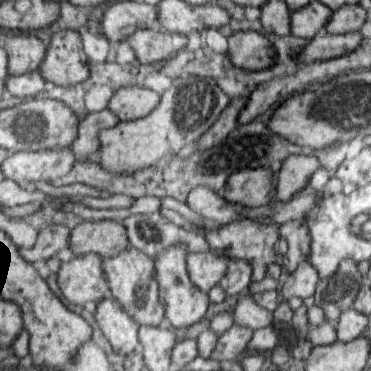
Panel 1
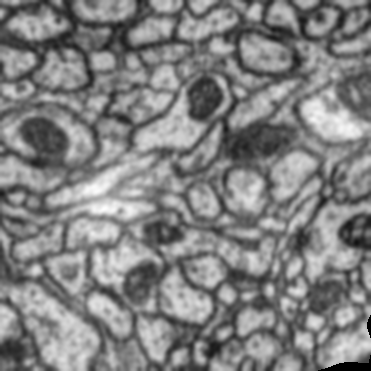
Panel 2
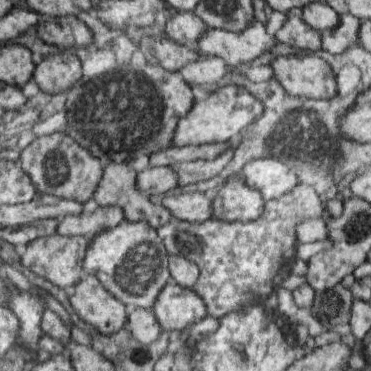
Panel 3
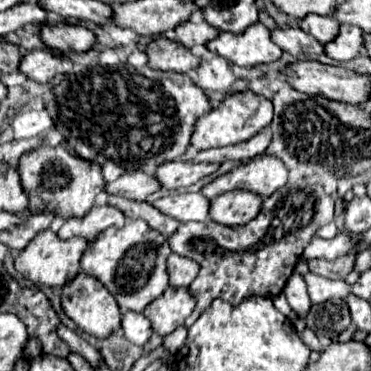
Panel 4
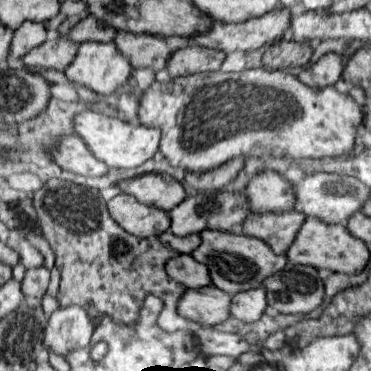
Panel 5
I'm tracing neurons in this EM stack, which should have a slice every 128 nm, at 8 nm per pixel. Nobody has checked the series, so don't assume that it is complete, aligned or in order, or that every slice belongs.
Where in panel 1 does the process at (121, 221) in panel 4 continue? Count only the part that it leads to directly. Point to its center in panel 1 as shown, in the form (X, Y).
(106, 238)

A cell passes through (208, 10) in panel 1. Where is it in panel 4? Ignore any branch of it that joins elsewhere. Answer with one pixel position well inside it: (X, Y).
(257, 46)

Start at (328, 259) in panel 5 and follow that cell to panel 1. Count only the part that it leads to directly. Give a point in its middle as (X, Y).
(82, 280)

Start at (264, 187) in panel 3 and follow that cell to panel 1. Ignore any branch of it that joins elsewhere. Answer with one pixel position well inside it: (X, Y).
(295, 173)

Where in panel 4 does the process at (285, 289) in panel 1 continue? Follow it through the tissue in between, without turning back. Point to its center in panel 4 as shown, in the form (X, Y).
(295, 292)

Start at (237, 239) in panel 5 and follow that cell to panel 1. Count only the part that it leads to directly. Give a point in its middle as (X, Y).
(132, 280)

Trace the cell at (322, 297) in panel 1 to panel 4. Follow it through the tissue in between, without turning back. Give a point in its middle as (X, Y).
(330, 321)

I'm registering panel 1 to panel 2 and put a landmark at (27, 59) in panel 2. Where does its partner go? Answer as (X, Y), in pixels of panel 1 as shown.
(29, 55)

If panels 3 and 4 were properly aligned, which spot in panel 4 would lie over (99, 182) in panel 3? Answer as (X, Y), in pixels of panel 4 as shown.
(102, 183)

